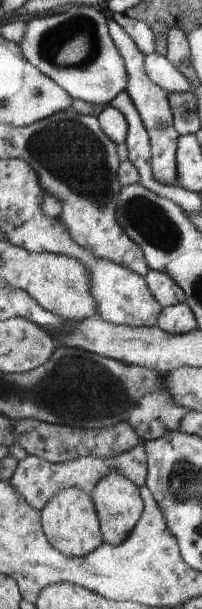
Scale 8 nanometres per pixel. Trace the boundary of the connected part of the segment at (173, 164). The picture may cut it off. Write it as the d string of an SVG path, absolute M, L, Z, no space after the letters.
M112 18L108 22L109 32L112 39L117 43L123 58L127 64L129 80L127 83L127 91L132 96L135 106L139 109L140 115L143 116L143 122L151 136L151 152L153 155L153 176L164 185L171 188L180 186L178 181L178 140L181 134L175 128L175 119L173 116L172 106L169 100L169 93L162 85L154 83L145 70L145 55L138 49L136 43L128 32Z

